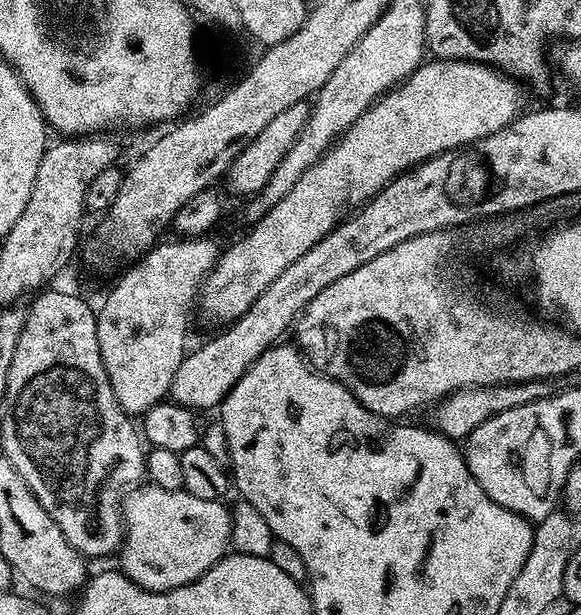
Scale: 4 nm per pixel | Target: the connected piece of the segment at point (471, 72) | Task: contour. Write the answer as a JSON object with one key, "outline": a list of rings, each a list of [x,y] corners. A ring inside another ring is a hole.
{"outline":[[[424,60],[406,81],[368,107],[319,161],[297,179],[297,187],[281,203],[254,222],[240,241],[220,252],[200,288],[198,308],[222,323],[245,315],[257,295],[293,259],[301,259],[309,247],[332,233],[340,221],[366,205],[392,179],[439,153],[462,149],[480,137],[493,135],[514,121],[524,108],[519,85],[516,78],[503,70],[479,61]]]}

